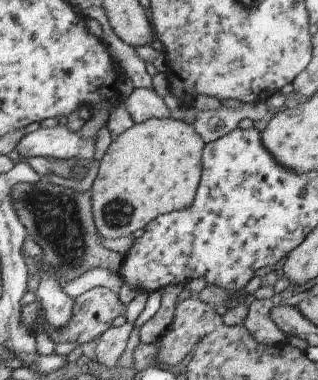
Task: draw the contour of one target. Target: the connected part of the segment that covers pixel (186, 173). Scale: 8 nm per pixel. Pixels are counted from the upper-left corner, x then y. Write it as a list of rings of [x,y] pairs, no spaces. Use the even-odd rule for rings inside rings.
[[[172,118],[149,119],[114,137],[101,159],[91,188],[91,206],[97,232],[103,239],[139,234],[153,219],[176,210],[188,210],[194,203],[201,176],[205,141],[192,124]]]

